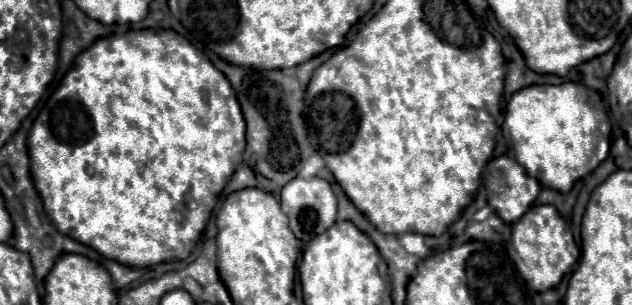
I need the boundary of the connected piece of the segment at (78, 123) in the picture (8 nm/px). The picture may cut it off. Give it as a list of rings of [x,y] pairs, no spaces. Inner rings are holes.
[[[128,30],[120,36],[100,38],[94,42],[94,46],[76,56],[74,68],[64,76],[60,88],[48,98],[32,126],[28,138],[30,172],[44,202],[46,214],[62,234],[120,264],[154,266],[172,258],[188,258],[190,250],[204,233],[206,220],[209,220],[216,206],[218,194],[224,190],[230,176],[242,162],[242,152],[246,146],[245,133],[246,123],[235,92],[224,74],[216,70],[216,66],[206,58],[206,54],[198,52],[184,36],[174,30]]]

